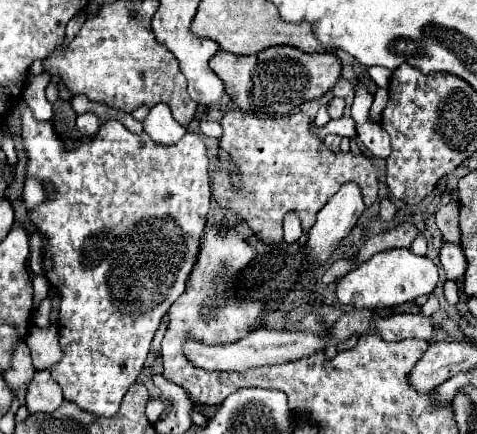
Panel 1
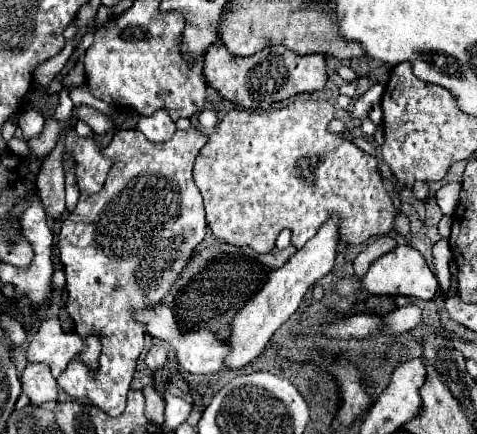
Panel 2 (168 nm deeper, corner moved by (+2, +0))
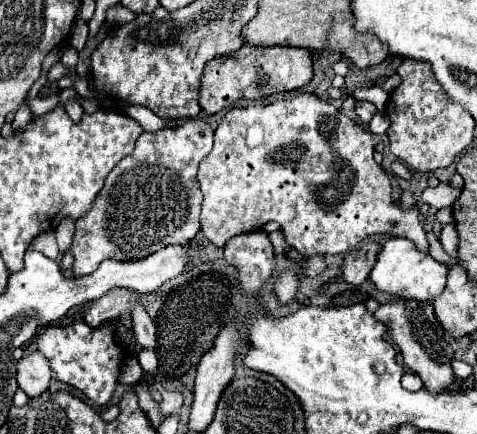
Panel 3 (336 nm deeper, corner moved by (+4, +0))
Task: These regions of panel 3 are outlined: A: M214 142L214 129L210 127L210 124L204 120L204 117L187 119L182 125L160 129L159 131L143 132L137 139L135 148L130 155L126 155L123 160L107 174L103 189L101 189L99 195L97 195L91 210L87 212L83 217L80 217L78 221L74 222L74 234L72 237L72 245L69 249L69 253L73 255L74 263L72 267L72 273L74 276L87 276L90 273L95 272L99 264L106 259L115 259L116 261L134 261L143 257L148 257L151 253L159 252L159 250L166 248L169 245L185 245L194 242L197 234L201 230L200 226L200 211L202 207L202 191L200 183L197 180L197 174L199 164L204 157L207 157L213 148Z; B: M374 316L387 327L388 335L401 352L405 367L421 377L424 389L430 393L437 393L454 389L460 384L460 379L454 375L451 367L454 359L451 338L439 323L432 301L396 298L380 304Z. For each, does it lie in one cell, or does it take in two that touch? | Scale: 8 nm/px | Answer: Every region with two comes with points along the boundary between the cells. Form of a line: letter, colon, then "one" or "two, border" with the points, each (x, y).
A: one
B: one

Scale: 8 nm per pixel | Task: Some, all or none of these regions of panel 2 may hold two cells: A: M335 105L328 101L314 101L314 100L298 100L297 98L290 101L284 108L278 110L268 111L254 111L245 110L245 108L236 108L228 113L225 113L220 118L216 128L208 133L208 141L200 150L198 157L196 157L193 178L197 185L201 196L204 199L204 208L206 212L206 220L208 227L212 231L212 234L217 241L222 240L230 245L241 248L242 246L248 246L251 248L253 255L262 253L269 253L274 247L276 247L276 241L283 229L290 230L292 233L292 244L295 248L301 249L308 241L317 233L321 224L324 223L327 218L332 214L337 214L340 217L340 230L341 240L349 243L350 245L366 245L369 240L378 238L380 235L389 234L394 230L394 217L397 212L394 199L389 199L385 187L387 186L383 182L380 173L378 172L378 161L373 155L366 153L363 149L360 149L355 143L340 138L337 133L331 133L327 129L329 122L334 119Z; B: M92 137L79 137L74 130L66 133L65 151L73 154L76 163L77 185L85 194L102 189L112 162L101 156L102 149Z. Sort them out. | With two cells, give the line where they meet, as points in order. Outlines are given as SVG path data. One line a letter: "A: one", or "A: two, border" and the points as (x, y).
A: one
B: one

